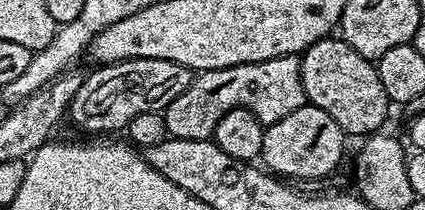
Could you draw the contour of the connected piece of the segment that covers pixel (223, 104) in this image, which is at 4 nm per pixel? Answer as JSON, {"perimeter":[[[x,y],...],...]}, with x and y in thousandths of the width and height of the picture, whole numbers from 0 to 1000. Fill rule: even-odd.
{"perimeter":[[[694,257],[544,324],[478,333],[456,367],[438,429],[421,438],[421,457],[412,457],[412,476],[388,505],[388,633],[421,667],[499,662],[506,590],[515,590],[522,552],[553,514],[588,524],[626,605],[666,571],[666,552],[685,552],[685,533],[720,500],[720,486],[708,376],[708,281]]]}

